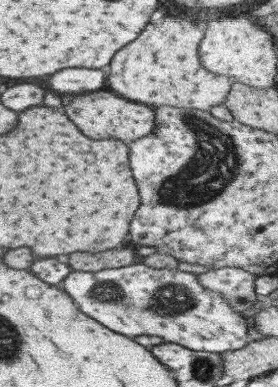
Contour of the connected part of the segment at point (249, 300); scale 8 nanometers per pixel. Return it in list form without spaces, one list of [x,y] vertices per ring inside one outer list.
[[[242,268],[210,269],[197,276],[197,282],[211,292],[218,292],[229,303],[231,311],[242,315],[253,306],[259,296],[254,291],[256,274]]]

